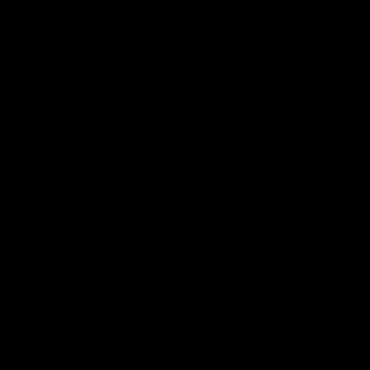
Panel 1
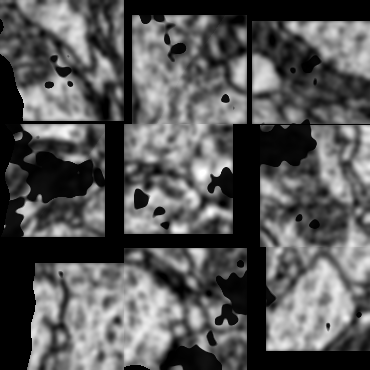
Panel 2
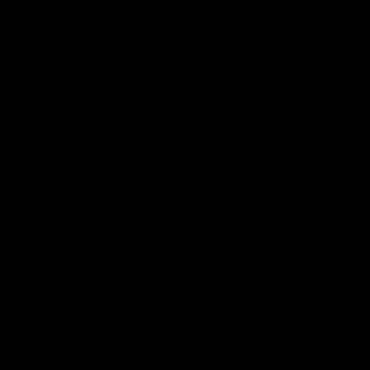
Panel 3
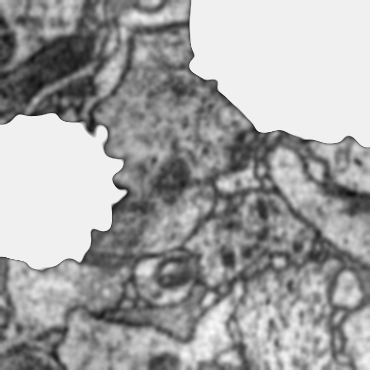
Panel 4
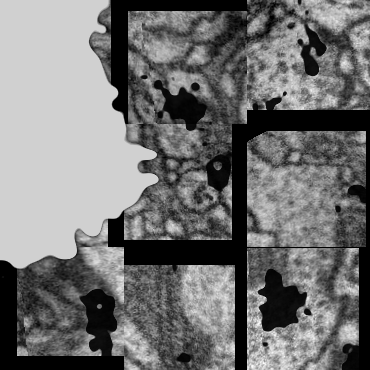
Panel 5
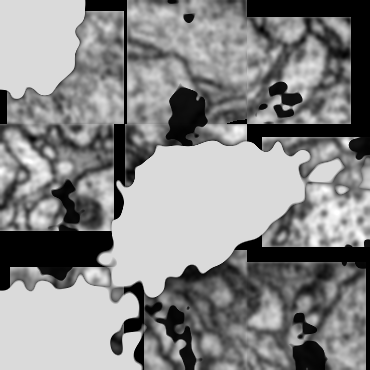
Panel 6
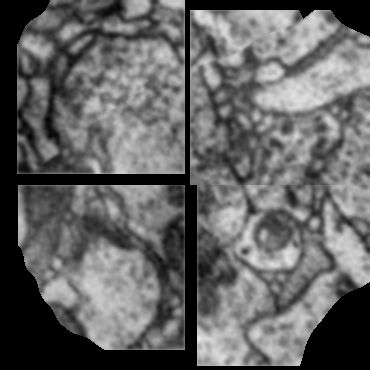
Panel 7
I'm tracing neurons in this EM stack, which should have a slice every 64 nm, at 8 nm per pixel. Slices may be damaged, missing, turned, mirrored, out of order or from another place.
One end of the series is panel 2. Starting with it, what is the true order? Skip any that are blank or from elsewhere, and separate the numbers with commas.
2, 7, 4, 6, 5

